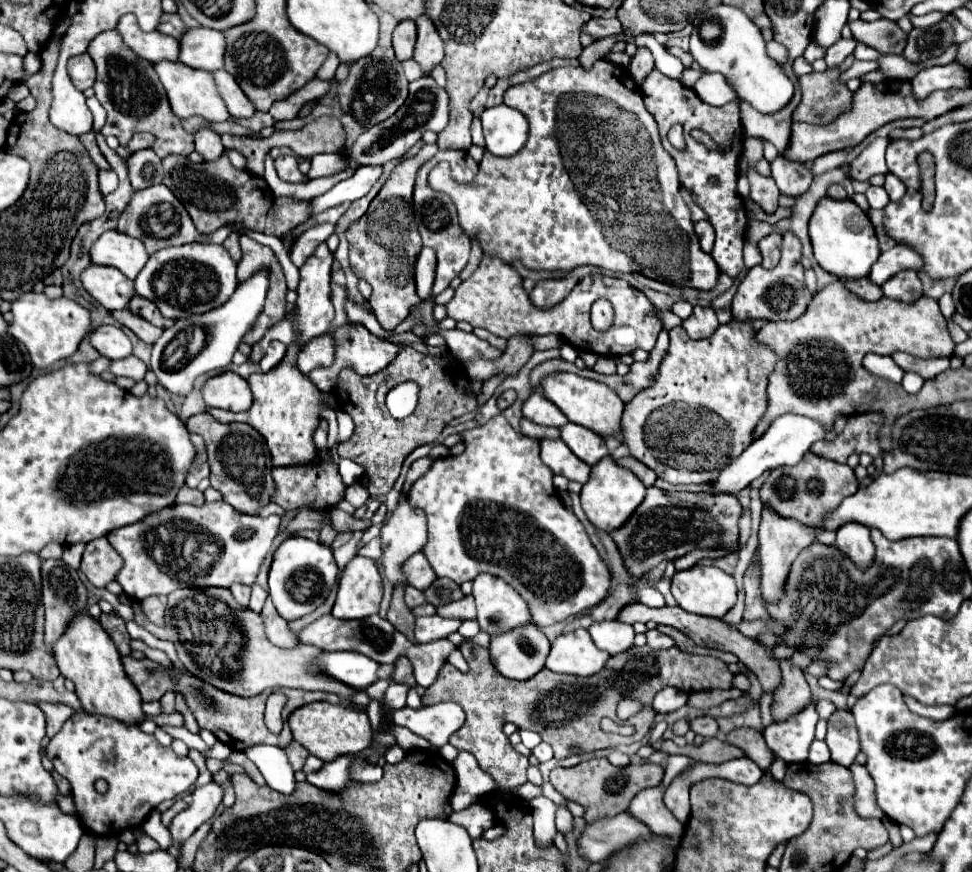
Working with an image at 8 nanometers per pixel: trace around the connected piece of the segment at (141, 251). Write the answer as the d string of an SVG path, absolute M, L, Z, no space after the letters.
M105 231L91 247L91 263L115 267L131 281L135 281L147 259L143 243L119 231Z

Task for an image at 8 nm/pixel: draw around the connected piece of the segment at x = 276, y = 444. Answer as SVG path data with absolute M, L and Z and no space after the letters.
M289 351L271 373L257 373L249 377L249 387L253 393L253 405L245 413L229 413L225 409L207 407L217 421L241 421L257 429L267 441L271 459L275 467L291 467L291 465L315 465L321 461L321 451L315 447L313 433L319 427L319 401L323 401L323 393L295 367L295 357L299 351Z

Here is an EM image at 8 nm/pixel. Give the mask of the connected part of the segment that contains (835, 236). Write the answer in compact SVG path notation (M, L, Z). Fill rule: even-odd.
M823 197L811 215L809 239L819 267L841 279L867 277L867 271L871 271L871 265L881 255L879 243L867 213L851 199L837 201L831 197Z

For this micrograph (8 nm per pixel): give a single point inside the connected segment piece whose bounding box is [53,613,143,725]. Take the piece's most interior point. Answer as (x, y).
(85, 654)

